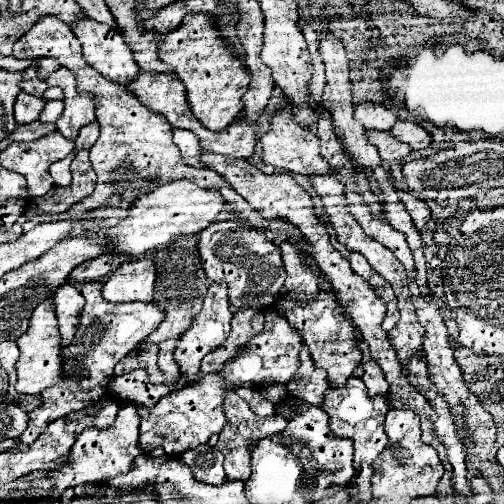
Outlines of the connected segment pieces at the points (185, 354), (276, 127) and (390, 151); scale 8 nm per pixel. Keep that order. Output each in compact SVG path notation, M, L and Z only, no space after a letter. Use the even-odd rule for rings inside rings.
M211 284L209 286L209 292L205 296L205 304L203 304L203 310L195 316L191 328L185 332L185 336L181 336L177 340L177 348L175 348L175 362L181 370L181 376L187 380L187 384L193 384L193 382L199 382L201 380L201 360L211 352L215 350L217 346L221 346L229 332L231 332L231 308L229 308L229 298L227 298L227 292L225 292L225 284Z
M287 98L287 104L281 106L271 116L271 128L267 134L261 136L261 146L263 146L263 152L261 152L263 164L271 164L275 168L305 174L305 176L331 172L329 164L325 164L325 160L319 156L319 138L311 130L305 130L295 122L295 118L291 114L291 100L289 98Z
M367 130L365 132L367 136L367 142L377 146L379 150L379 156L383 162L393 162L393 160L399 160L403 156L407 156L411 150L409 150L409 144L401 144L399 140L393 140L389 136L389 132L381 132L381 130Z

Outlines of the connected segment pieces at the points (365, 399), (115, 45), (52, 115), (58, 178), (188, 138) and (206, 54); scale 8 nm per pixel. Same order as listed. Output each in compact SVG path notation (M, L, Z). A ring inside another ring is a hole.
M349 378L347 384L345 384L345 388L329 388L327 394L325 394L325 412L327 412L329 418L331 418L331 420L329 420L331 432L333 432L335 436L353 438L353 440L355 440L353 441L353 465L356 470L356 474L353 477L355 478L357 478L357 472L360 470L361 463L374 462L373 460L375 460L375 458L385 450L385 446L387 446L387 436L385 436L385 432L383 432L383 418L385 418L387 410L389 410L389 406L387 406L385 396L381 396L381 394L369 396L369 394L367 394L367 388L365 388L365 384L363 384L361 378Z
M89 18L77 20L71 28L83 46L83 58L103 76L117 84L129 84L139 74L133 52L119 30Z
M43 98L43 102L45 102L45 106L43 106L37 122L55 124L57 118L61 116L61 112L63 112L63 100L47 100L47 98Z
M71 156L65 158L65 160L61 160L61 162L55 162L55 164L49 168L49 172L51 172L53 180L55 180L55 186L67 188L67 186L71 184L71 170L69 170L69 164L71 164Z
M173 128L173 142L175 142L175 146L179 146L185 164L195 166L195 168L199 168L199 166L203 168L203 164L199 162L201 146L199 146L199 140L197 140L195 134L181 130L181 128Z
M187 14L179 28L163 34L159 44L159 60L173 68L187 88L187 104L193 116L211 132L223 132L243 110L241 96L249 86L247 68L235 60L233 52L221 40L213 14Z

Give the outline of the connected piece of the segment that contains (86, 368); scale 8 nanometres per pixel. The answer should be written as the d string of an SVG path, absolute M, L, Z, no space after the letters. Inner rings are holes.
M85 282L81 294L85 298L85 306L79 316L79 326L75 330L73 342L63 346L63 370L77 378L79 388L83 392L95 386L107 386L113 380L115 364L127 356L143 338L147 338L163 320L163 312L155 304L143 302L105 302L101 300L101 284ZM81 354L81 356L79 356Z

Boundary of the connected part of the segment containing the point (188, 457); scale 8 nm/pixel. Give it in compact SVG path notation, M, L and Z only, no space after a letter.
M201 444L197 448L185 450L177 456L183 466L187 466L197 482L205 484L223 484L225 482L225 470L223 470L223 454L209 446Z

